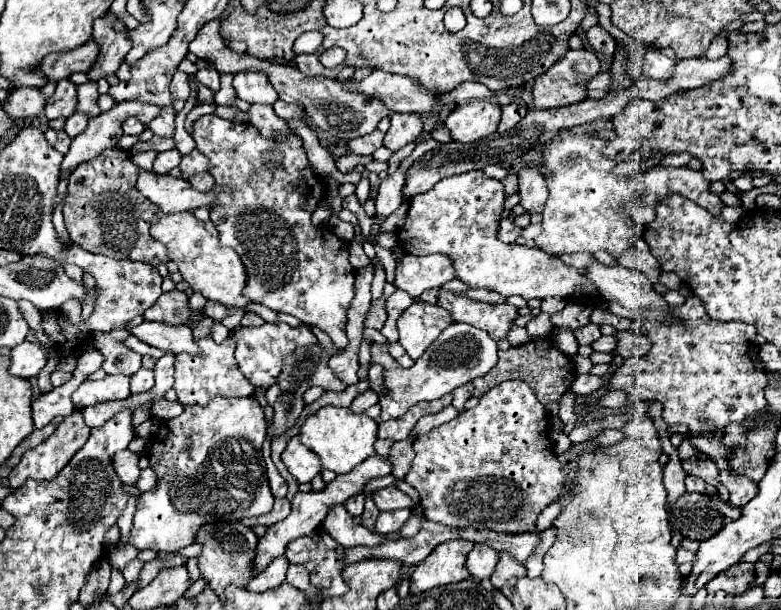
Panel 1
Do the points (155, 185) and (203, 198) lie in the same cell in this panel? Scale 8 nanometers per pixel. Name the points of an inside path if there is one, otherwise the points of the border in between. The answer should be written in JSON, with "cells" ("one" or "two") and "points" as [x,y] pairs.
{"cells":"one","points":[[187,195]]}

